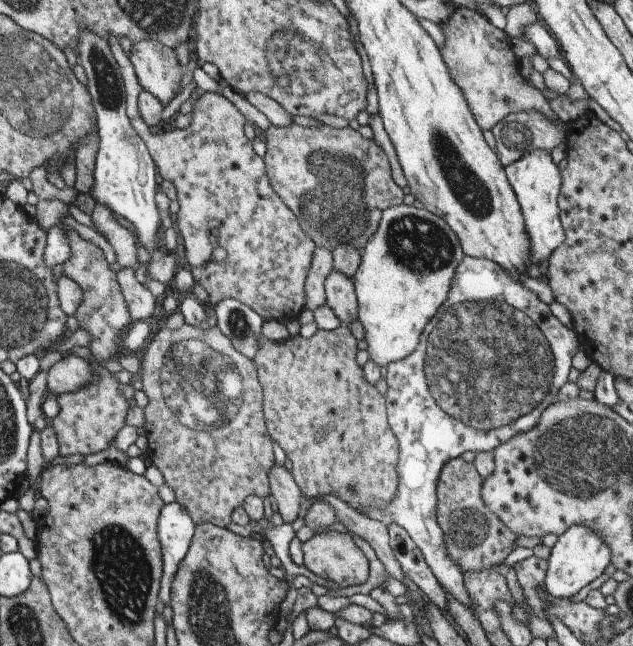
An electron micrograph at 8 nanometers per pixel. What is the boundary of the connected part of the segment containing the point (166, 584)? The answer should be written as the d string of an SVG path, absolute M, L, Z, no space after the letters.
M174 502L162 508L157 523L163 557L163 576L158 599L165 605L171 600L171 580L188 553L195 529L190 514L180 504Z

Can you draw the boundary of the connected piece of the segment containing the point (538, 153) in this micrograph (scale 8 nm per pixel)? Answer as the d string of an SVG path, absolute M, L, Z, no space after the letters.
M542 149L530 152L521 160L505 167L508 183L515 193L524 218L524 231L529 241L529 260L532 263L544 262L565 242L565 231L560 221L557 198L560 195L560 170L554 164L550 153Z

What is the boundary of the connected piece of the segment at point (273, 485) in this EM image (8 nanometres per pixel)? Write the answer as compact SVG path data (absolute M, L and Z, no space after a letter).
M274 460L273 466L269 469L269 488L284 523L290 524L298 516L302 495L293 475L287 469L285 465L280 466Z

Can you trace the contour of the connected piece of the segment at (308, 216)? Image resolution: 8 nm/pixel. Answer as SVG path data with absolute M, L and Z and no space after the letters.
M298 124L290 127L271 125L266 131L267 152L266 173L276 195L297 217L301 228L318 247L333 249L340 243L349 243L362 250L367 241L375 234L381 220L381 213L389 207L403 203L405 194L391 178L387 155L374 140L366 140L350 127L337 130L322 125L319 128L304 128Z

